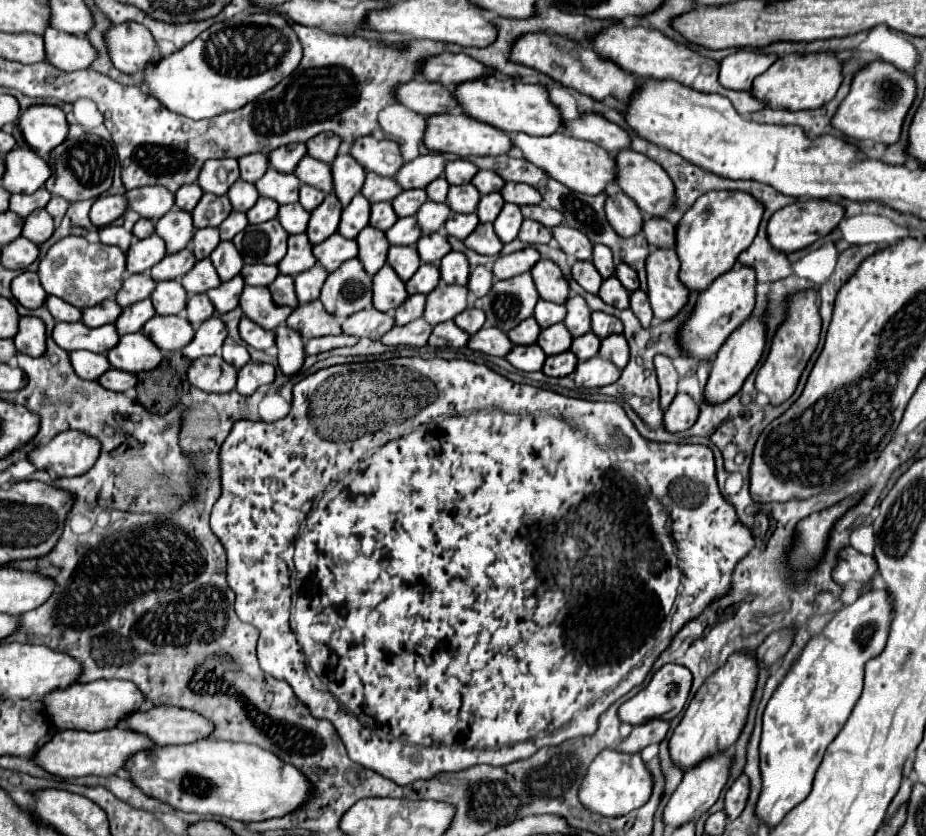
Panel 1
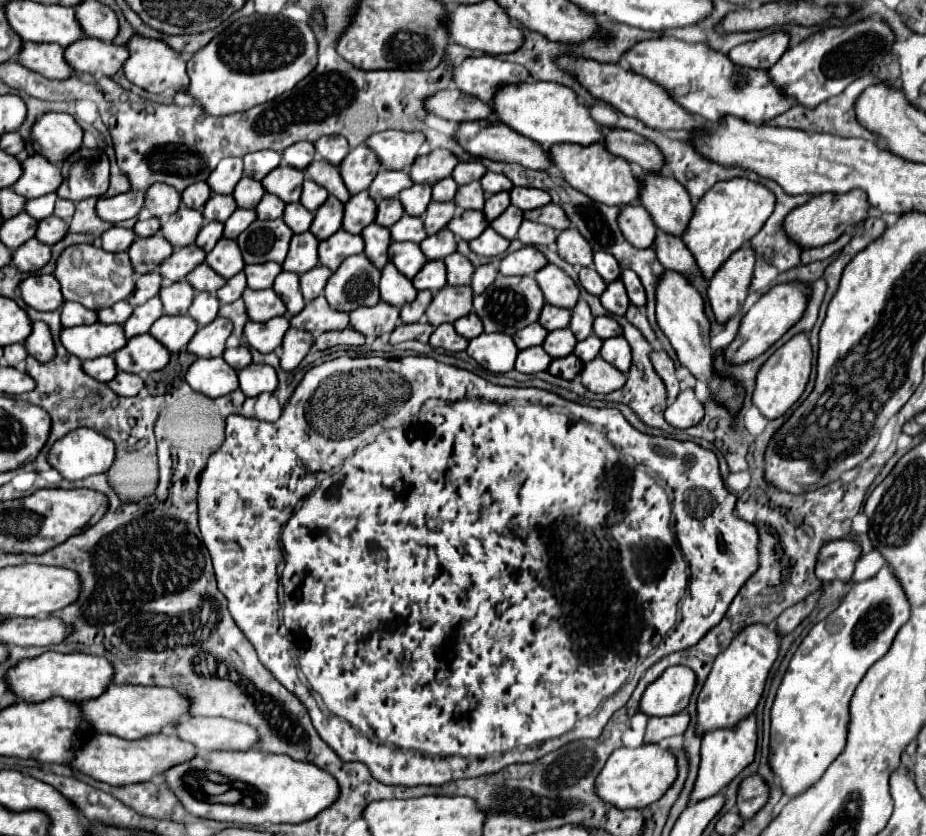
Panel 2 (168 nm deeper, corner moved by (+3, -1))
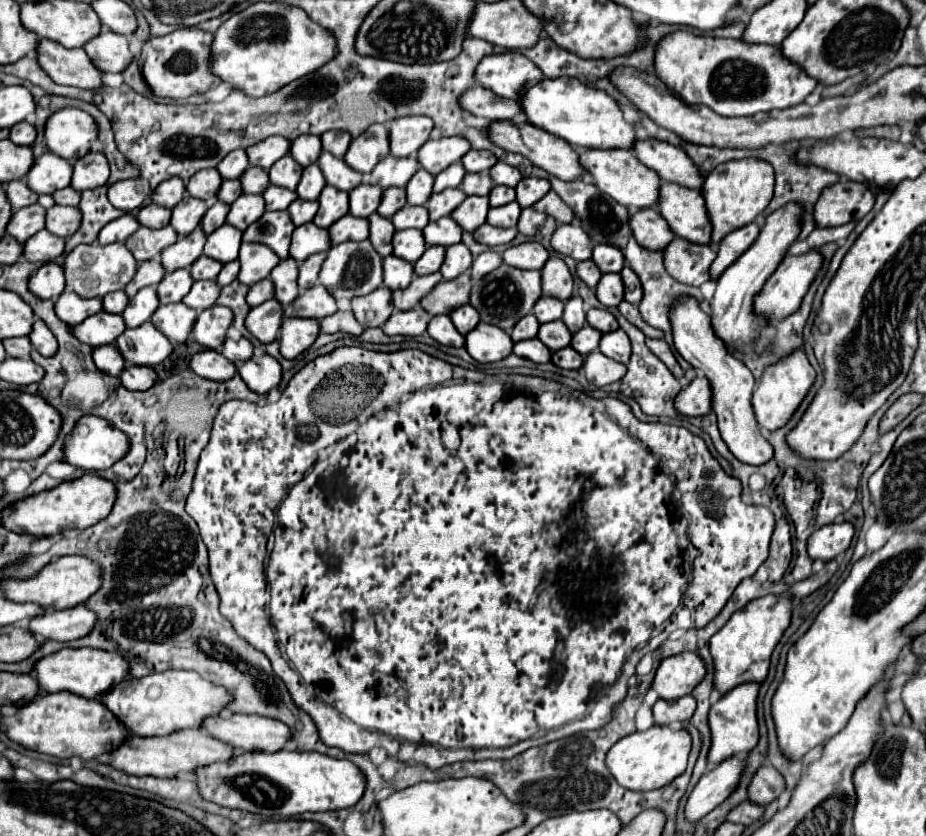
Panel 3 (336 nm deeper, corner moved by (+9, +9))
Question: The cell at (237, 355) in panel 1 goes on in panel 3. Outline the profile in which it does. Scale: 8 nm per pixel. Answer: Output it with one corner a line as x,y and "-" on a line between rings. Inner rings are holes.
226,339
224,343
224,349
222,349
222,355
226,359
230,359
232,363
242,363
242,361
248,361
254,353
254,345
248,341
248,339
240,339
240,341
234,341
234,339

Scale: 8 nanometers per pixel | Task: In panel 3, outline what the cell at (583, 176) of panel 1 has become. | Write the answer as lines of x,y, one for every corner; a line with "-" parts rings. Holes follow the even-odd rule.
590,149
580,155
584,169
596,179
596,187
616,199
620,205
628,209
646,209
656,207
660,199
660,177
656,171
648,169
638,161
634,151
626,149

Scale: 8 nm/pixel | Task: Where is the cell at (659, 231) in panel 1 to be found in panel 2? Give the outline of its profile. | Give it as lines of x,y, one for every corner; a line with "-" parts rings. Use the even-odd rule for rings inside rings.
658,231
652,249
654,249
658,261
666,269
672,269
672,271
678,271
678,273
686,275
692,285
708,285
708,281
704,281
700,277
700,271
696,269
694,257
692,257
692,253
688,251
688,247
684,245
684,241
680,237

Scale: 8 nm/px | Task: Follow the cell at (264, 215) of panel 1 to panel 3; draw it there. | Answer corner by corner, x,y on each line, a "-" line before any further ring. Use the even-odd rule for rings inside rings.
270,185
264,191
264,199
266,199
266,211
282,211
282,209
288,209
288,205
294,199
298,199
298,195
296,191
286,191
284,187

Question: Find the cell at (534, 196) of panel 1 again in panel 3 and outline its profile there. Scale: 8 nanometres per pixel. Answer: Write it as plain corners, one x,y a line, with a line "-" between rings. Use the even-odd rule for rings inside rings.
524,177
516,187
516,201
520,203
522,209
526,209
526,207
532,207
536,201
540,201
548,191
550,191
548,179

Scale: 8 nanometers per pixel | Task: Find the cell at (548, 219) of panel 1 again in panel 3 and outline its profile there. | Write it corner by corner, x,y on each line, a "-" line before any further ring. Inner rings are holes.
550,191
546,197
542,197
542,199
534,205
534,209
536,209
536,211
542,211
542,213
546,213
546,215
550,215
550,217
554,217
560,225
574,221
574,211
572,211
554,191

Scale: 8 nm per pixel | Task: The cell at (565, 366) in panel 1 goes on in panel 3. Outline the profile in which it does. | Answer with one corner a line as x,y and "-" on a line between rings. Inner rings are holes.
564,347
564,349
552,353
552,363
556,367
560,367
560,369
580,369
582,363
584,363
584,359
572,347

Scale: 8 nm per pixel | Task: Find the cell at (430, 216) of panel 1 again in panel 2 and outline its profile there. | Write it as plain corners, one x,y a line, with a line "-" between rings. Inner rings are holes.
430,201
426,215
424,215
424,229
428,235
438,233
440,229
444,229
448,225
448,221
456,215
456,205
454,201
446,201
446,203
436,203

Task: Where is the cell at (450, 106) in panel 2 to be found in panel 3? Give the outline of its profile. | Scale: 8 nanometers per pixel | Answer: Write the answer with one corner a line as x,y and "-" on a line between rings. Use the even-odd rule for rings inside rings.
472,87
460,97
460,105
466,107
468,113
478,117
488,117
492,121
518,119
522,115
522,105
516,99
502,99
484,87

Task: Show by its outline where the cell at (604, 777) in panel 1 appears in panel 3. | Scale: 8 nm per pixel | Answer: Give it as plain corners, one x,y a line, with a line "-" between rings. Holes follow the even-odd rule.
654,725
646,731
636,731
632,735
622,737
606,757
610,773
616,781
632,791
652,791
660,789
666,783
674,781
678,775
686,771
688,755
692,747
692,737
686,729
670,729
668,725

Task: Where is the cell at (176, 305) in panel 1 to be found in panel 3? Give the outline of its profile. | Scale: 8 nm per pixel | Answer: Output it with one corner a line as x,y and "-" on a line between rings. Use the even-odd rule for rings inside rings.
178,269
178,271
172,271
168,273
160,283
158,283
158,297
160,297
160,303
166,305
166,303
180,303
190,287
192,287
192,277
190,277
190,271
188,269

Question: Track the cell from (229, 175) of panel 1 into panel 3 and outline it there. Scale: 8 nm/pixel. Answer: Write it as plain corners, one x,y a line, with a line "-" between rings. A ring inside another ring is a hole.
236,149
230,155
226,155
216,169
224,179
238,179
238,175
242,175
242,171
246,171
248,165
250,163
246,159
246,149

